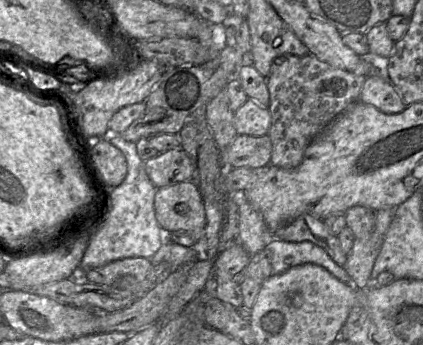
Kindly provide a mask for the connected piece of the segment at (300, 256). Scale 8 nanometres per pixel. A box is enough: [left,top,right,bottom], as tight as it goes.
[263,237,352,284]

